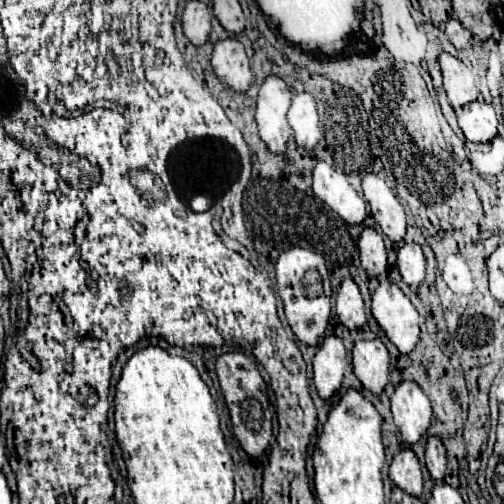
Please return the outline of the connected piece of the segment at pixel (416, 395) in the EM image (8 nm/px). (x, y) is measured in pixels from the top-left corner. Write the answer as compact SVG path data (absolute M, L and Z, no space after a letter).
M402 381L396 387L390 401L392 401L394 423L404 441L410 445L418 443L432 419L432 407L428 395L422 391L418 383Z

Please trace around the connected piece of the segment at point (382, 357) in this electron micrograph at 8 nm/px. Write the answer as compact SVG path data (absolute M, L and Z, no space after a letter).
M380 339L356 341L352 357L354 357L354 373L360 379L360 383L372 393L382 393L388 383L388 365L390 365L386 345Z

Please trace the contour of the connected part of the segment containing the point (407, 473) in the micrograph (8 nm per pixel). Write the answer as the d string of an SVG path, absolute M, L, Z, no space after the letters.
M404 447L400 453L394 455L390 463L390 479L410 495L422 495L422 471L418 457L410 447Z

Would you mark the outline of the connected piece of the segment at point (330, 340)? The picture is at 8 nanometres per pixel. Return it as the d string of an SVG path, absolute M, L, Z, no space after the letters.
M336 335L324 337L314 355L314 385L322 399L332 397L342 383L346 365L346 349Z

